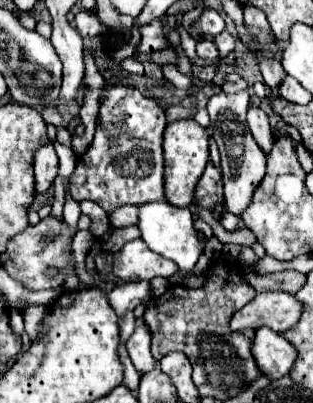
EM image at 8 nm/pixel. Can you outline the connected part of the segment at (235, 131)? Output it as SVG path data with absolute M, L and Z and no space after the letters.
M219 92L211 96L207 102L207 112L211 116L209 130L221 154L225 202L227 210L233 212L235 216L239 216L247 208L255 186L265 176L265 154L263 150L259 150L259 144L251 136L251 130L247 130L247 108L249 108L249 92L235 92L235 94Z

